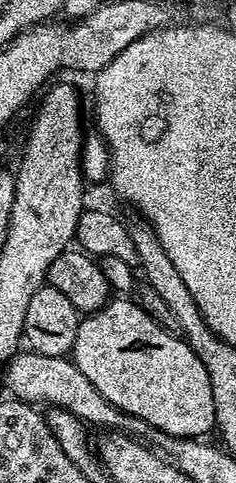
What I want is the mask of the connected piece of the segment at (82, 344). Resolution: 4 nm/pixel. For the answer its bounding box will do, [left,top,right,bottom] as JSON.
[69,298,215,438]

